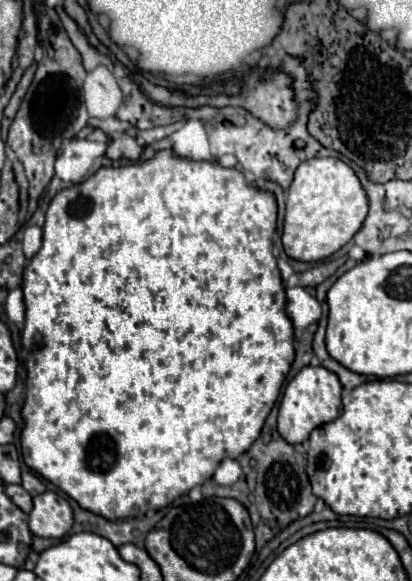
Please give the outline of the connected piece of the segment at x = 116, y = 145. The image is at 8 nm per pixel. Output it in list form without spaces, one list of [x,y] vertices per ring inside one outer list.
[[[122,133],[110,141],[106,157],[110,157],[112,161],[118,161],[118,159],[138,161],[142,157],[142,147],[136,143],[134,137],[130,137],[128,133]]]

